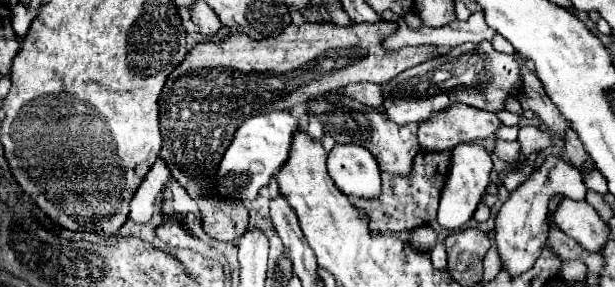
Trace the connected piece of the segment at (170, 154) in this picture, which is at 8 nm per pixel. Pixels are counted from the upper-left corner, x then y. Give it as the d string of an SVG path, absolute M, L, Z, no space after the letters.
M389 21L377 23L355 23L349 27L339 27L333 23L303 23L303 25L289 25L281 35L269 37L263 41L255 41L245 33L229 35L223 43L199 43L191 49L185 61L169 75L165 89L161 93L161 135L163 135L163 149L161 157L169 165L173 177L187 189L187 193L197 201L203 229L209 237L219 241L237 241L249 225L249 213L243 203L225 201L213 189L213 177L217 173L217 165L233 141L233 133L241 121L257 115L269 113L279 109L293 109L299 103L305 103L309 97L323 95L331 89L341 89L349 83L381 83L385 85L401 71L415 67L427 59L439 57L437 47L405 47L397 53L383 51L381 41L395 33L397 25Z

